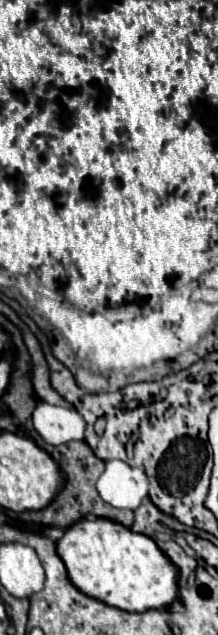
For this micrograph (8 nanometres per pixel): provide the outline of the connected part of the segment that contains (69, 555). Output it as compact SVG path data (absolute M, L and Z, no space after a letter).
M81 519L65 529L57 553L67 567L69 581L85 595L123 611L167 607L177 599L177 567L147 535L133 533L111 519Z

